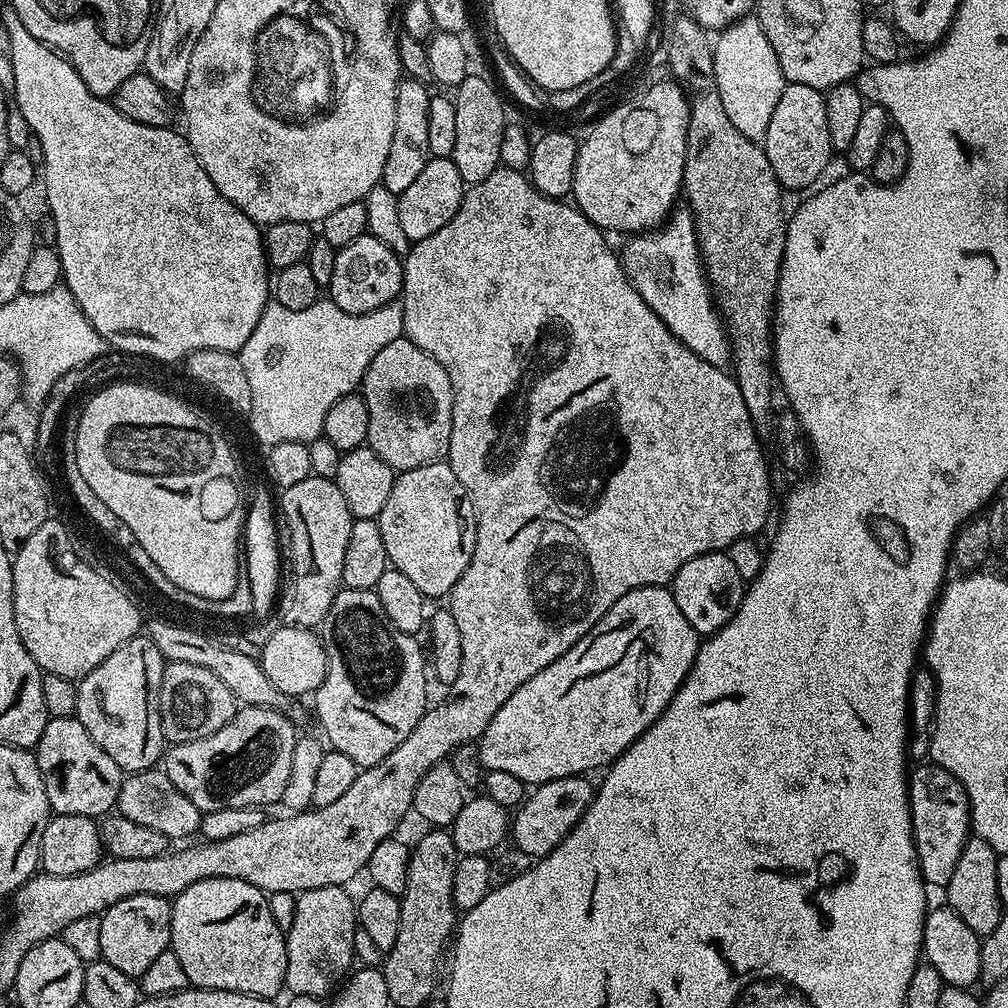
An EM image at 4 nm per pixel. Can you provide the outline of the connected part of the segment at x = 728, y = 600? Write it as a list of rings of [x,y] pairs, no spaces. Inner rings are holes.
[[[707,552],[698,558],[690,558],[682,570],[673,578],[670,591],[674,602],[678,602],[678,610],[686,614],[686,622],[694,626],[694,630],[701,637],[707,638],[713,632],[722,630],[730,618],[738,610],[738,606],[744,597],[746,582],[742,574],[730,562],[730,558],[724,552]]]

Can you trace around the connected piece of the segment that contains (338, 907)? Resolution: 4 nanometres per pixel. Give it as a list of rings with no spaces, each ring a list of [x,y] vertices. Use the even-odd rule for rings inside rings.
[[[335,884],[306,890],[295,897],[292,921],[286,929],[284,987],[291,995],[310,994],[321,998],[327,997],[349,975],[353,967],[351,964],[354,964],[358,904],[354,896],[352,900],[348,891],[347,887]]]

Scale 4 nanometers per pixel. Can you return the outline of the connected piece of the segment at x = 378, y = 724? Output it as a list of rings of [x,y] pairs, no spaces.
[[[341,587],[326,618],[320,624],[318,635],[326,650],[328,673],[314,694],[314,701],[316,700],[316,716],[328,735],[327,743],[335,751],[346,754],[346,758],[354,758],[357,769],[374,766],[382,762],[390,750],[398,750],[398,746],[406,742],[406,734],[418,726],[429,707],[430,676],[426,671],[425,649],[420,649],[413,633],[398,630],[398,626],[386,618],[386,610],[382,610],[382,602],[371,588],[354,590]]]

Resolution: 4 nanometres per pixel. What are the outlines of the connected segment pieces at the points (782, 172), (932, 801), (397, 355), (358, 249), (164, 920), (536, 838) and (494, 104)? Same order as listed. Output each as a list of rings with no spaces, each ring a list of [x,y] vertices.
[[[801,83],[785,85],[762,141],[764,152],[783,189],[798,190],[814,183],[825,170],[833,150],[827,129],[826,98],[821,89]]]
[[[925,762],[921,768],[913,767],[908,778],[908,805],[912,815],[912,837],[916,843],[916,857],[920,860],[920,874],[924,878],[925,885],[932,884],[940,890],[947,889],[950,877],[954,874],[954,866],[958,866],[958,858],[962,858],[962,850],[970,839],[972,827],[972,811],[966,790],[954,774],[950,774],[945,768],[939,768],[937,764]]]
[[[407,338],[389,342],[385,348],[378,350],[374,362],[370,362],[362,381],[362,395],[366,411],[370,414],[367,447],[372,448],[374,454],[378,454],[378,458],[397,473],[439,461],[447,453],[454,414],[452,387],[446,370],[442,370],[439,362],[426,354],[426,350],[418,350],[418,346]]]
[[[367,234],[350,246],[339,249],[334,262],[334,274],[326,285],[327,295],[346,314],[370,314],[393,303],[404,290],[404,265],[401,257],[386,242]]]
[[[134,894],[134,898],[122,898],[100,916],[102,922],[101,957],[118,966],[122,974],[138,978],[158,958],[169,951],[172,943],[172,905],[165,897],[154,894]]]
[[[587,777],[558,778],[545,784],[537,784],[525,795],[523,804],[515,809],[510,820],[510,840],[515,848],[530,854],[533,858],[539,858],[550,854],[563,840],[572,833],[572,828],[580,821],[582,814],[587,810],[589,803],[595,796],[595,787],[591,785]]]
[[[469,74],[455,89],[455,141],[451,159],[458,166],[465,185],[471,186],[490,178],[496,168],[501,167],[500,151],[506,117],[504,104],[496,93],[496,88],[484,76]]]

